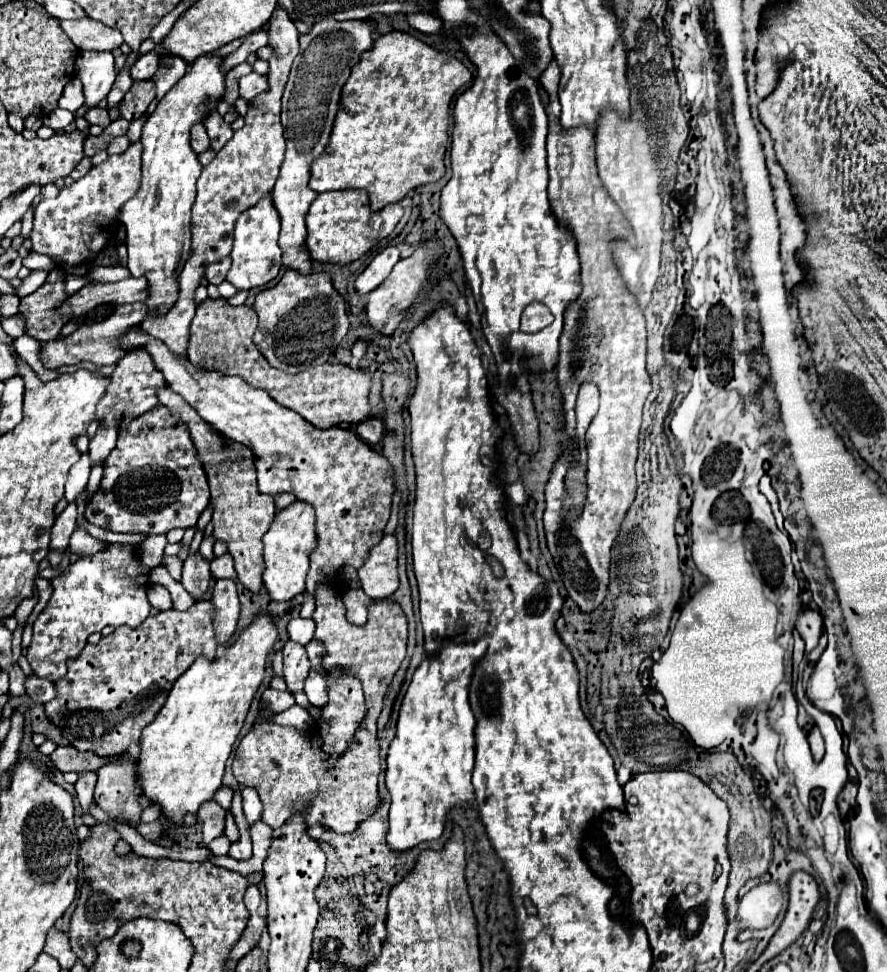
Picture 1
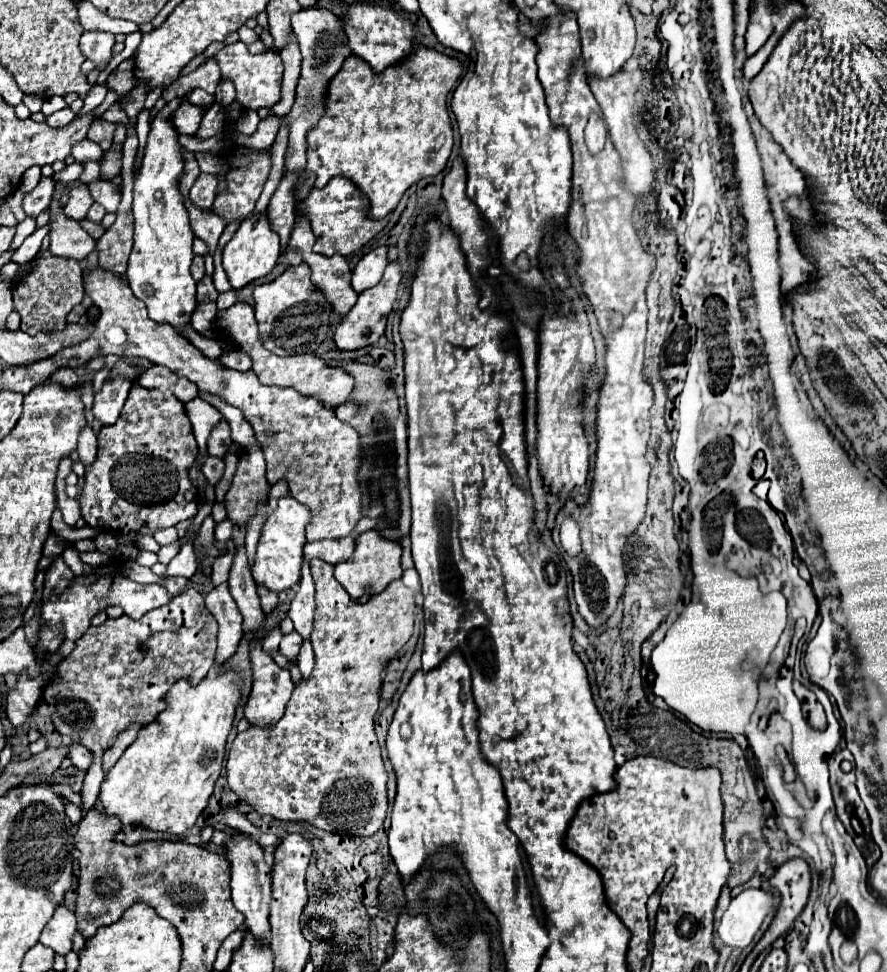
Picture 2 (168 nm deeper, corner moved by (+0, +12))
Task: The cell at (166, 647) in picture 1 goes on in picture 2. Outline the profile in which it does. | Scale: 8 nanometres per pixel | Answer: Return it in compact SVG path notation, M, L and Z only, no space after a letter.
M195 588L183 590L181 594L173 596L169 604L155 608L153 612L147 612L141 620L133 620L129 616L107 618L105 624L91 626L87 634L77 640L77 648L73 650L73 654L69 654L69 658L65 658L55 668L55 676L45 686L43 698L47 702L57 732L61 732L73 742L87 746L95 754L93 766L87 772L81 790L83 814L95 806L95 800L99 796L99 786L105 778L101 770L101 756L113 744L113 738L117 738L131 724L141 724L141 726L151 724L155 716L165 708L163 698L173 686L173 682L177 682L177 678L191 678L193 682L205 678L215 662L215 648L217 648L217 622L207 612L203 596Z

